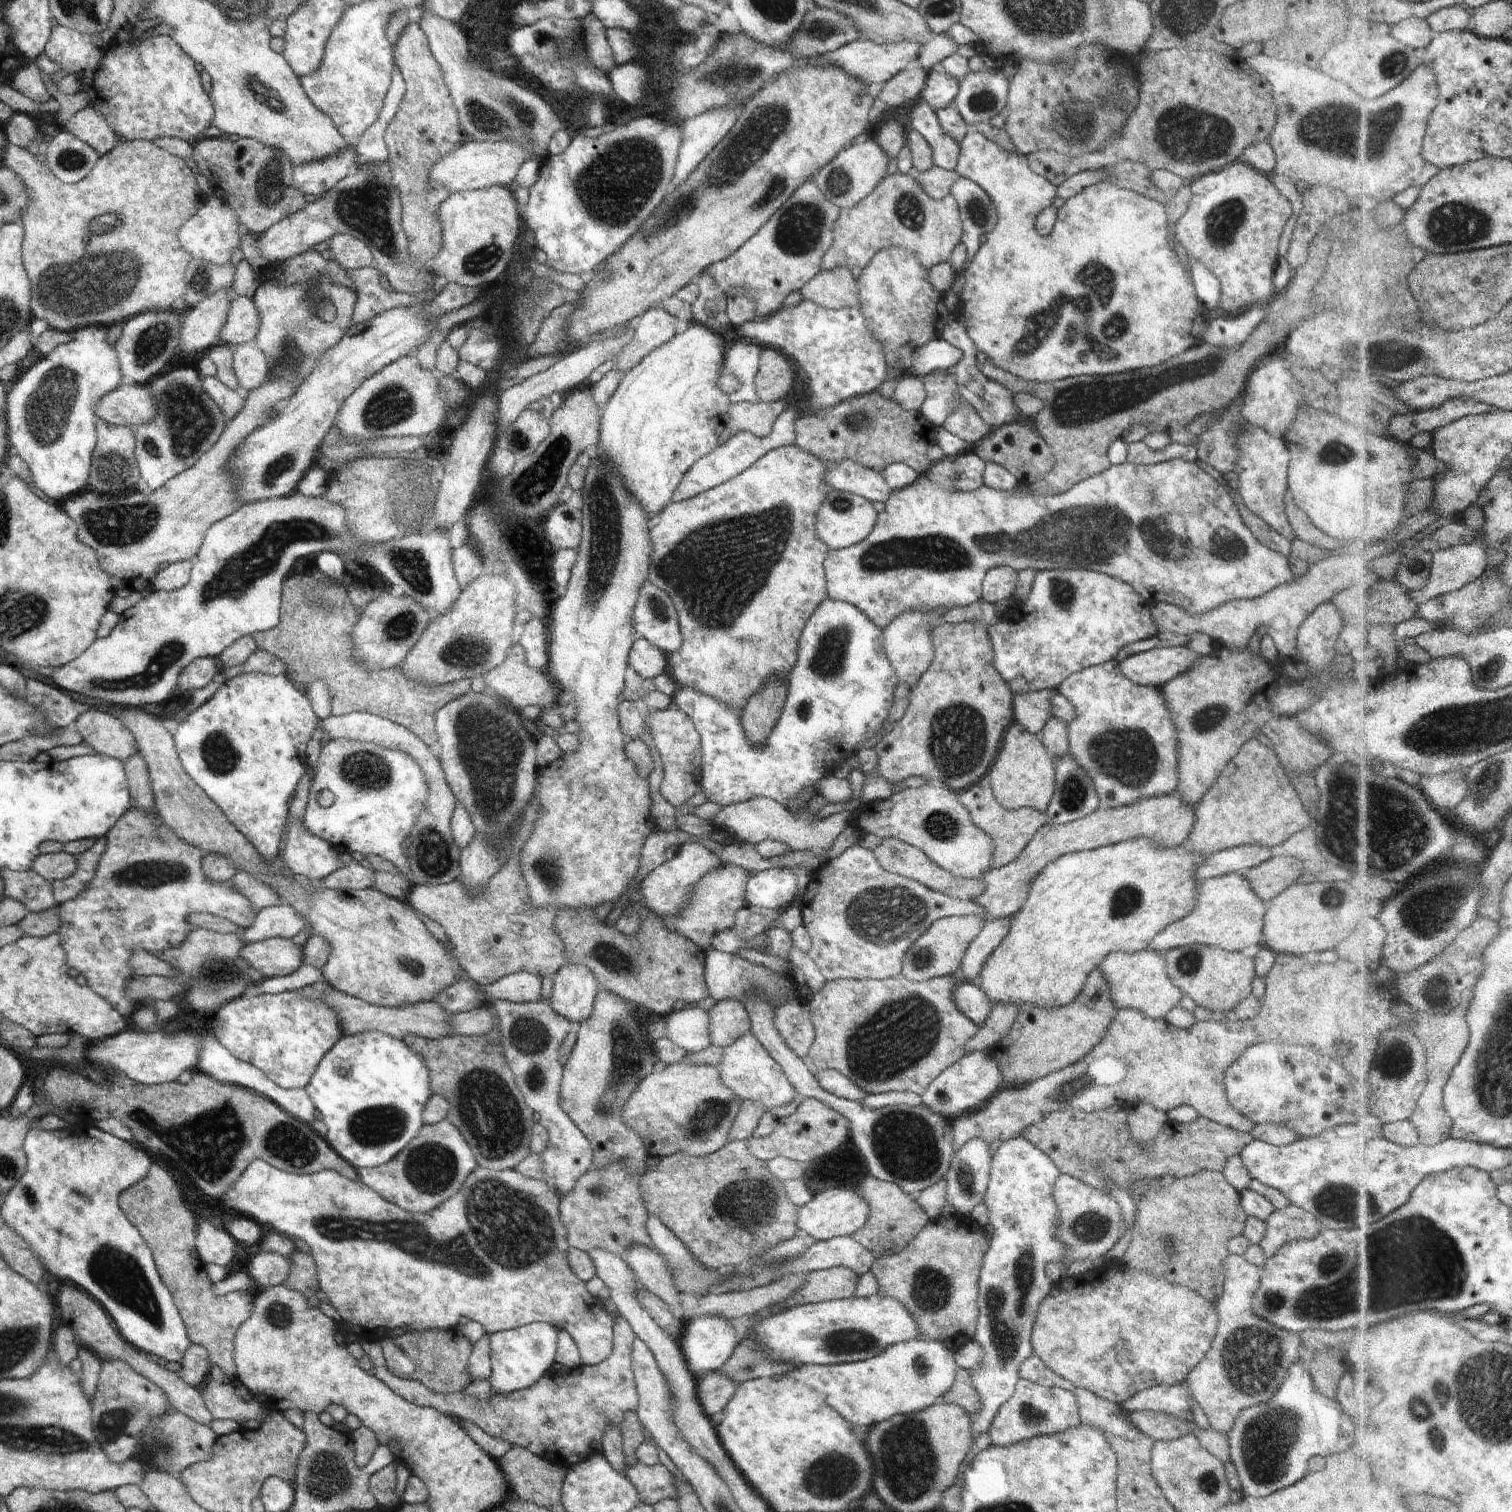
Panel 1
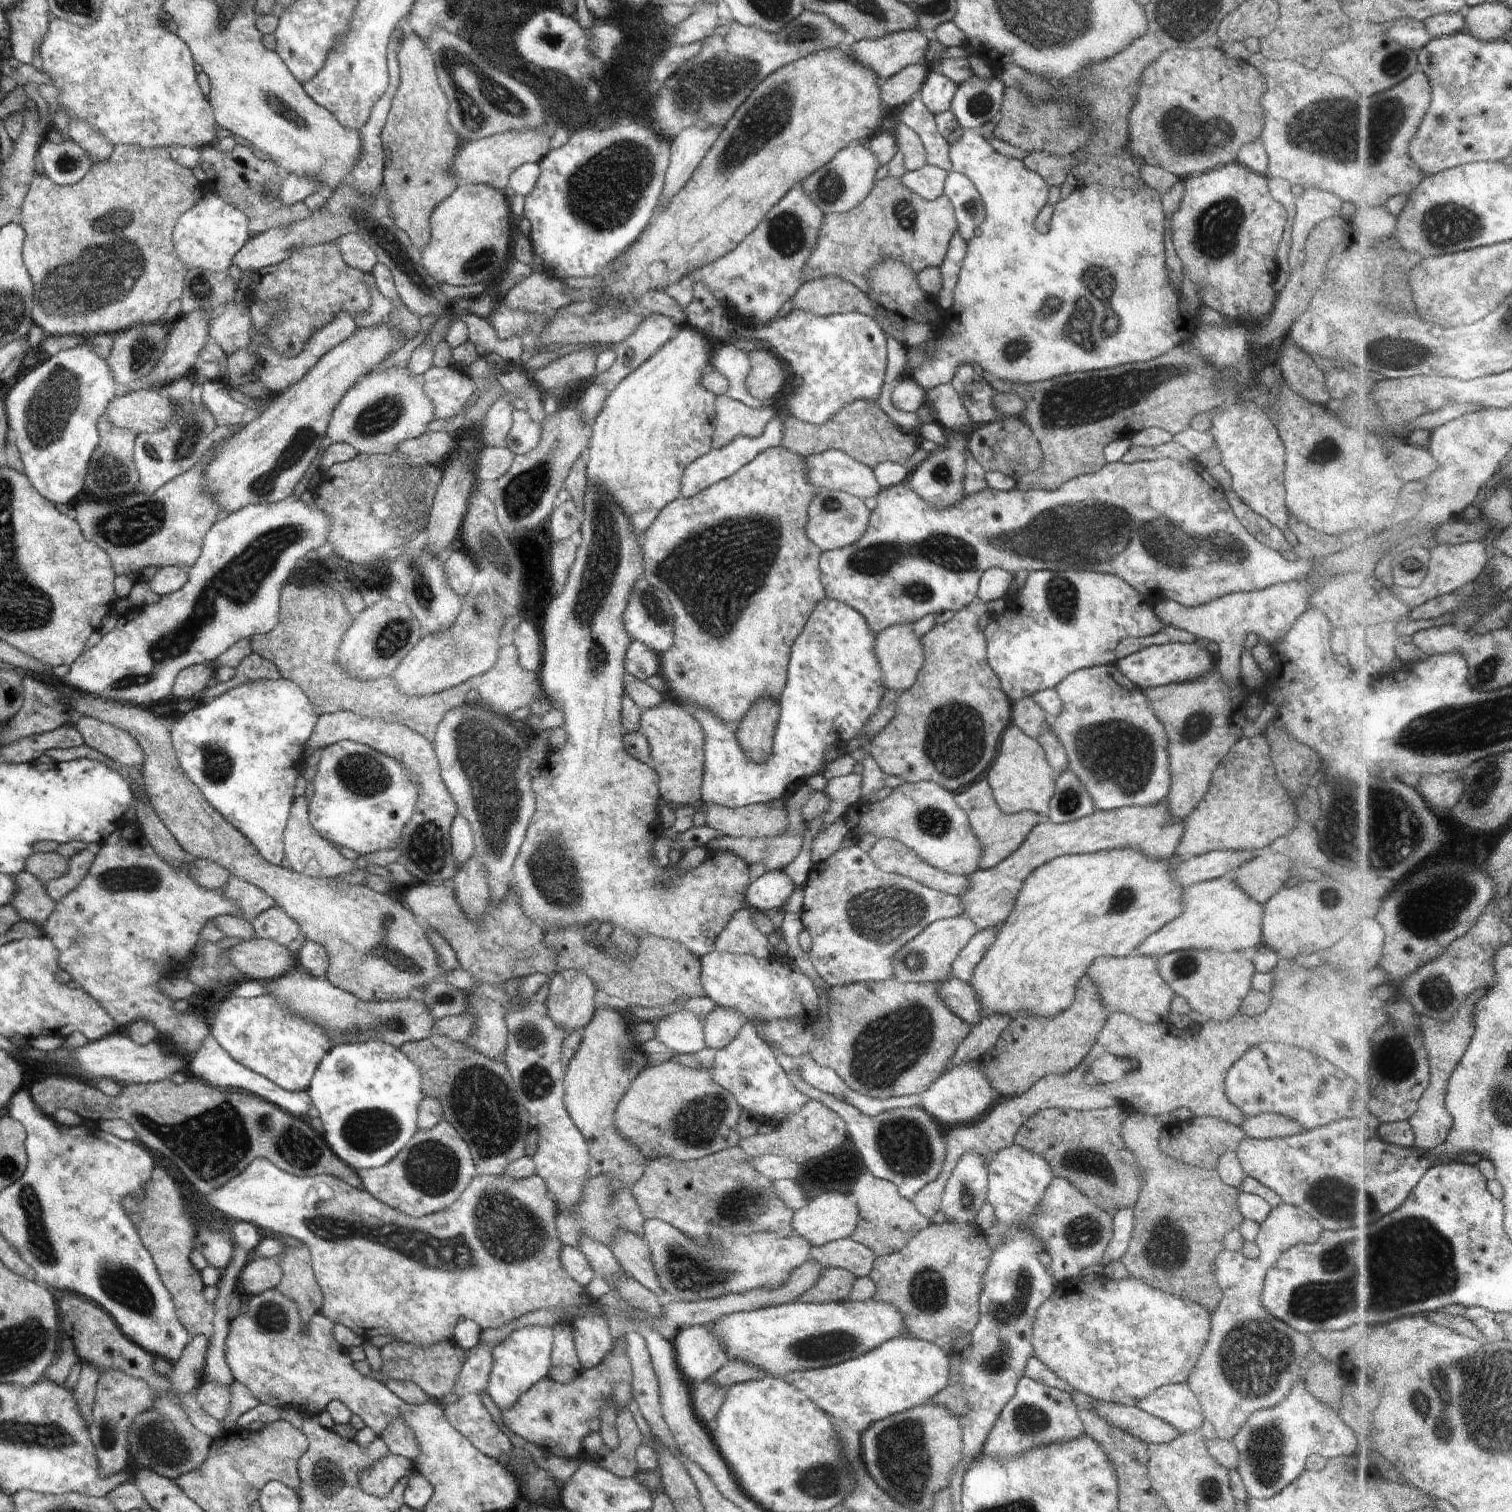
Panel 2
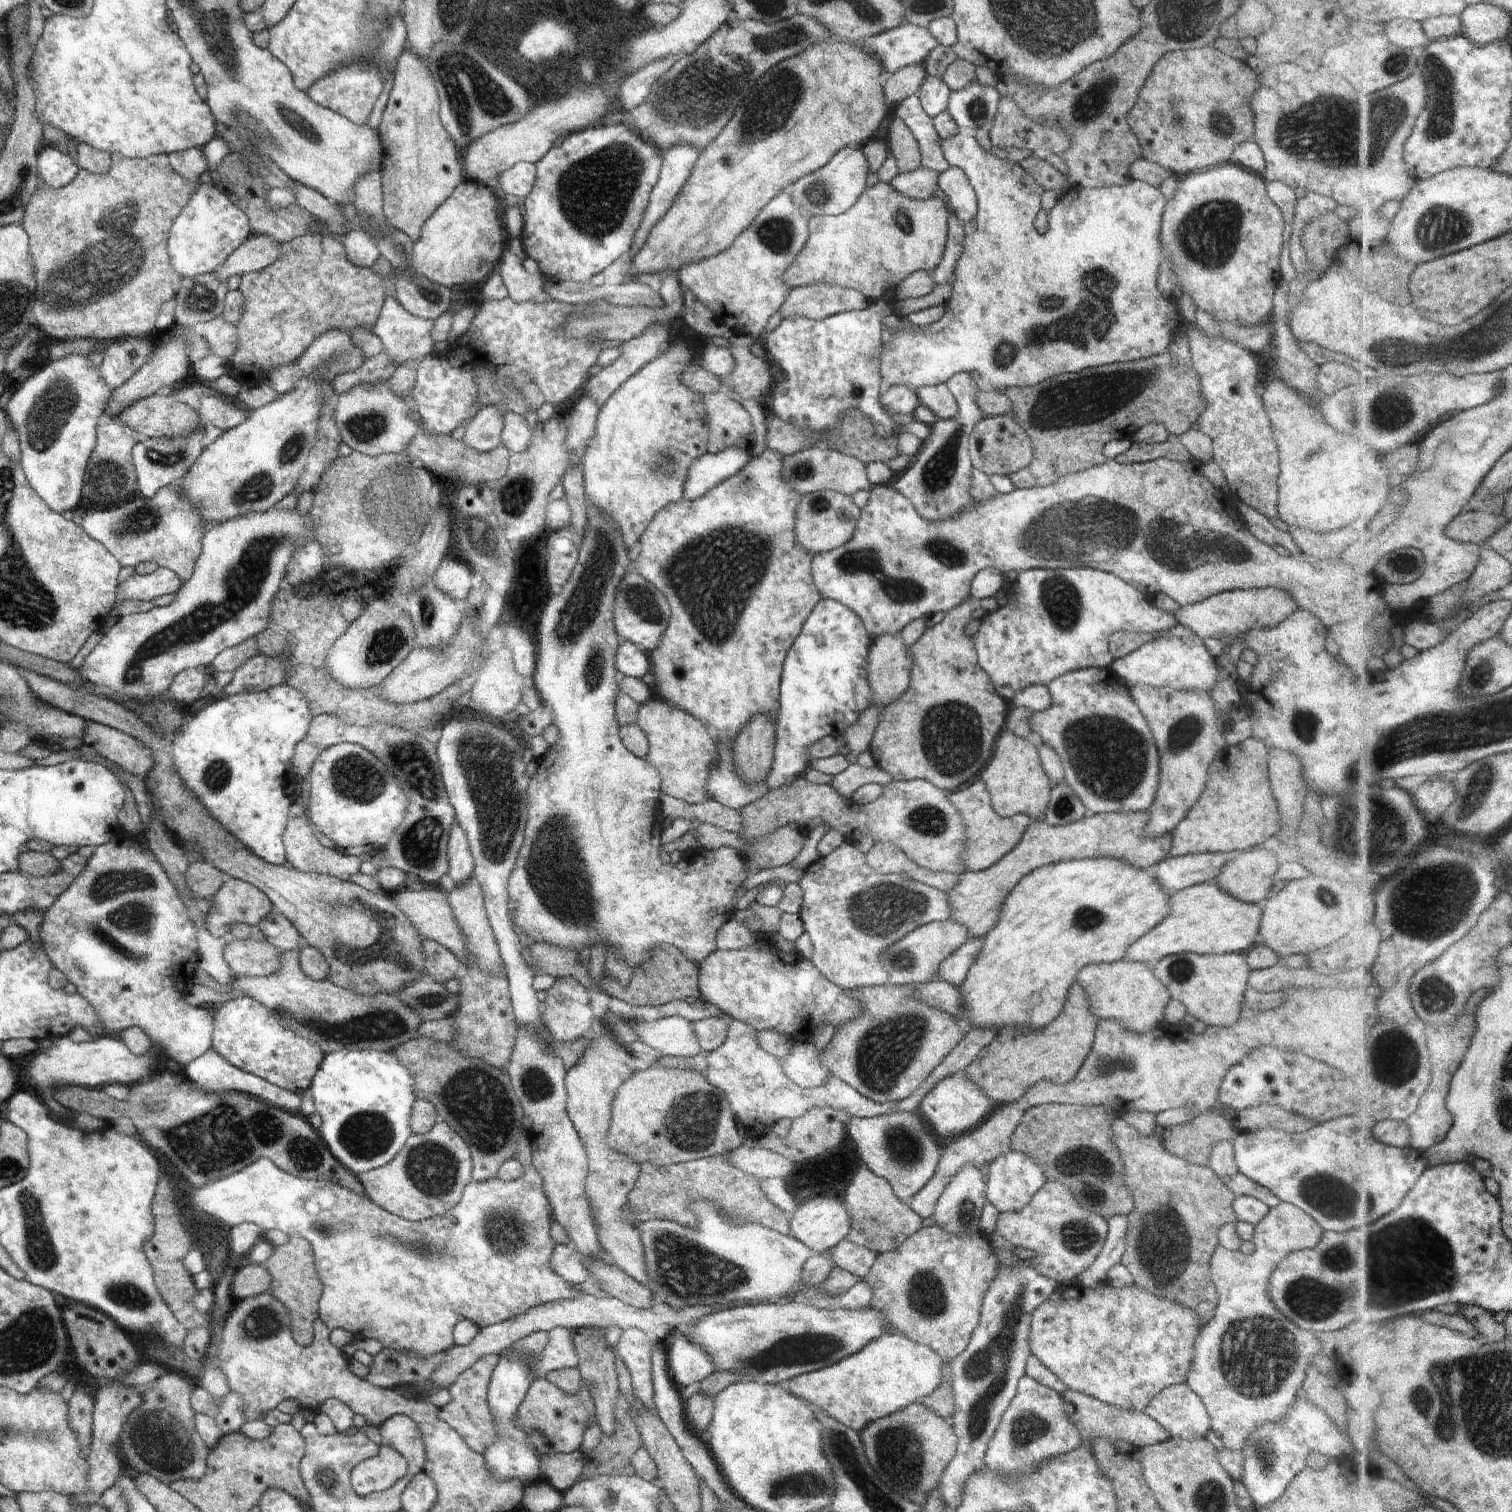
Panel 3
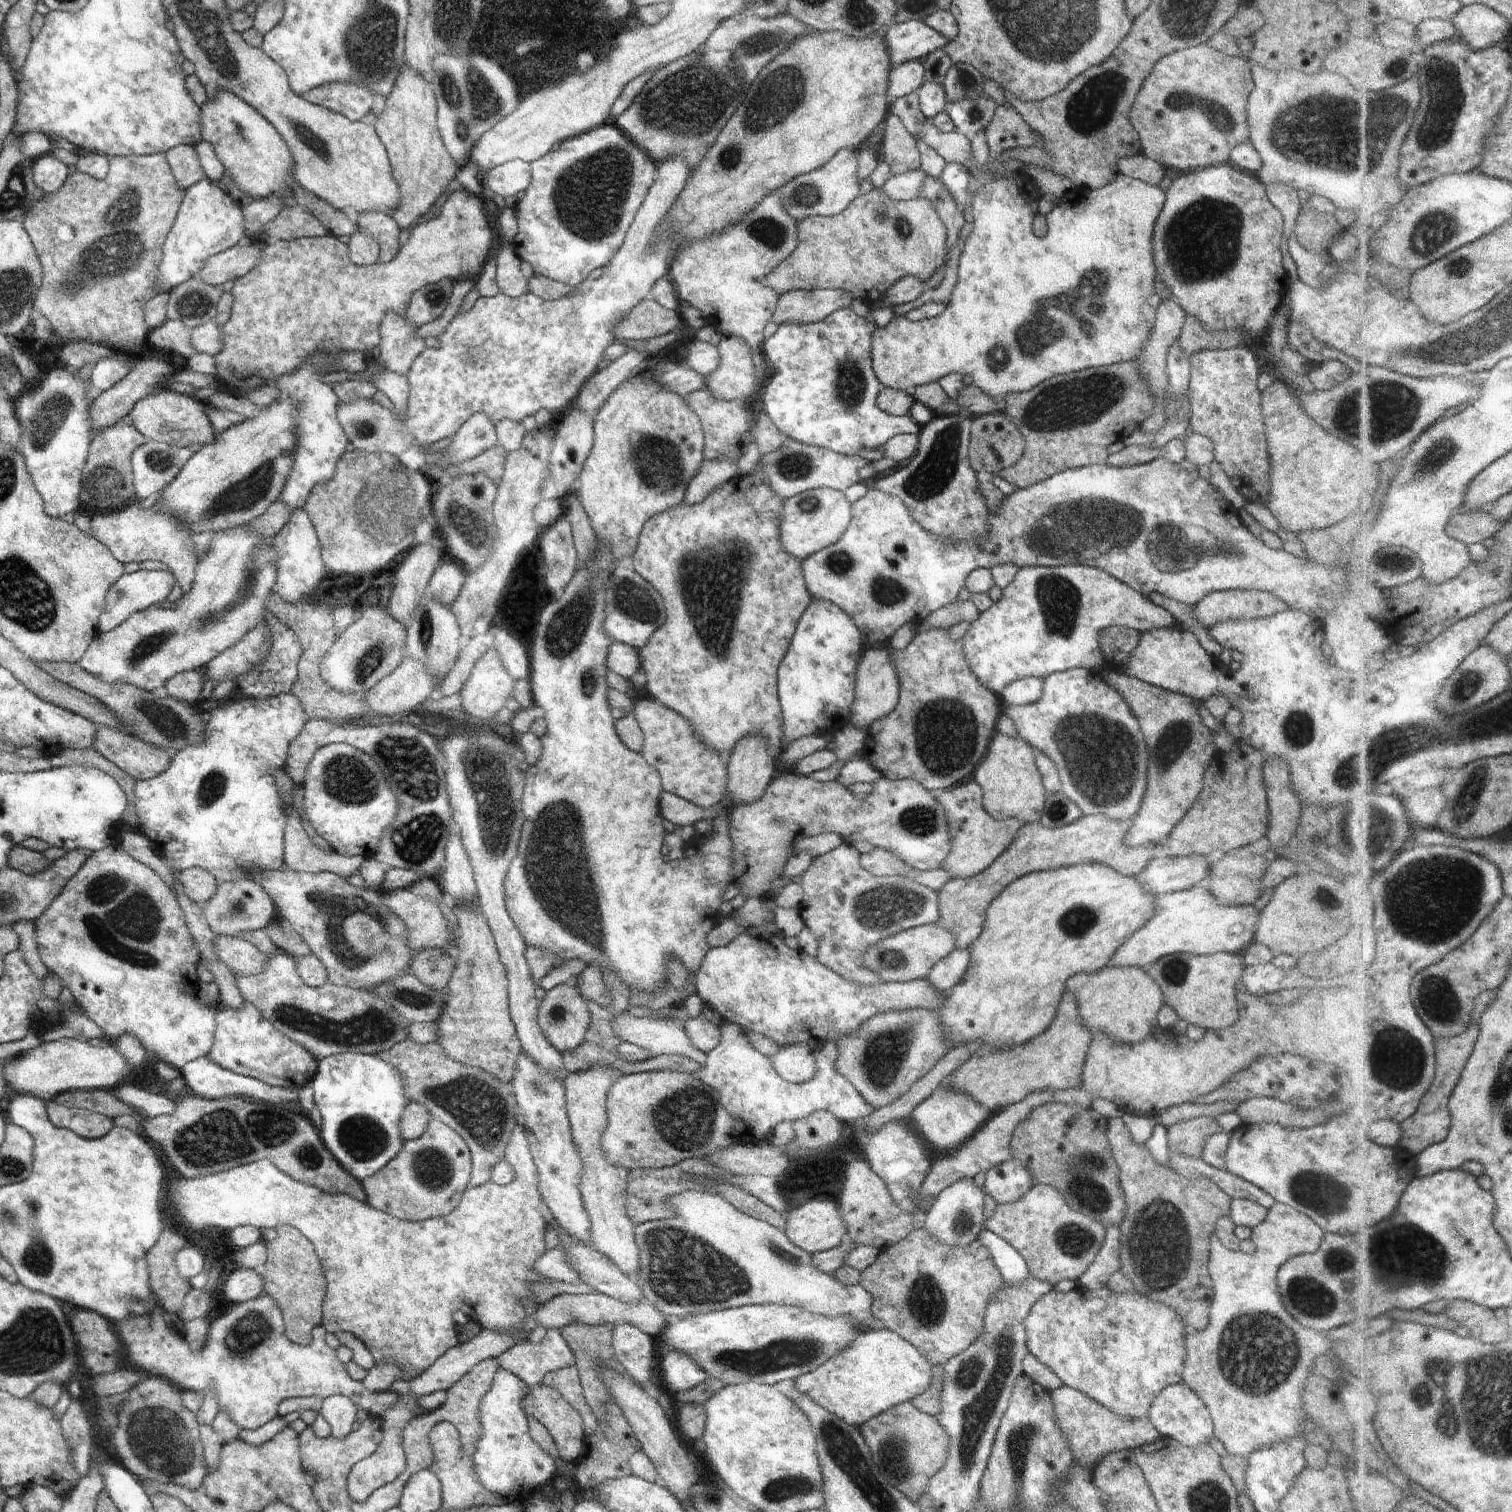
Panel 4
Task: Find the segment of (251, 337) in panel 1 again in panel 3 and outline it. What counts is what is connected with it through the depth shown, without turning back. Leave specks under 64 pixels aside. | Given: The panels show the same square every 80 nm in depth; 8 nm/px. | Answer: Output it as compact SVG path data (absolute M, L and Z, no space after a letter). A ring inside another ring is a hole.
M218 315L216 318L198 323L194 331L207 342L214 355L228 361L239 347L239 332L235 324Z

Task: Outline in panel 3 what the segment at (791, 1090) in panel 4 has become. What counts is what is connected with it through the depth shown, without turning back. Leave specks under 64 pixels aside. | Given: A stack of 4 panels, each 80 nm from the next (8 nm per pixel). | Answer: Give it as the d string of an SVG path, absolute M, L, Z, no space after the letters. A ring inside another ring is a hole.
M730 1019L729 1031L724 1044L716 1050L707 1053L708 1068L702 1074L715 1087L722 1089L726 1093L726 1098L730 1103L731 1109L735 1112L736 1118L741 1123L743 1129L748 1135L762 1134L771 1130L771 1126L776 1121L786 1119L791 1121L793 1118L802 1116L809 1108L829 1106L833 1109L838 1109L840 1114L844 1112L846 1116L852 1115L855 1117L877 1117L886 1113L893 1113L897 1102L889 1102L880 1104L870 1100L863 1094L860 1094L854 1087L846 1084L840 1077L831 1076L826 1084L819 1087L804 1088L798 1086L792 1079L787 1077L783 1071L780 1059L772 1056L768 1051L765 1051L758 1042L757 1030L752 1026L744 1024L736 1019Z

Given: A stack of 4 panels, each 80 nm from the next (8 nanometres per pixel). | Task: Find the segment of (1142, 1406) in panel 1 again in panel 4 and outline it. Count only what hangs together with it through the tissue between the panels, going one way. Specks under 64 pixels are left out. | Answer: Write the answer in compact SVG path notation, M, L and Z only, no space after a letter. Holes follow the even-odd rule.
M1174 1384L1174 1386L1164 1388L1164 1390L1156 1396L1156 1400L1152 1402L1147 1417L1162 1436L1172 1438L1172 1440L1180 1442L1182 1446L1190 1448L1209 1442L1210 1436L1212 1436L1212 1430L1214 1430L1206 1406L1200 1402L1200 1398L1198 1398L1192 1390L1186 1388L1184 1384Z

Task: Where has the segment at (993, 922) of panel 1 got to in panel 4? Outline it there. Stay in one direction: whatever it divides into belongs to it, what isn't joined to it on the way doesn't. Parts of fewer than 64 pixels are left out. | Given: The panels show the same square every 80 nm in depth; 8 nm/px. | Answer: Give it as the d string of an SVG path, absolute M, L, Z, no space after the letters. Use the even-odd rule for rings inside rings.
M968 948L954 949L928 971L926 980L946 994L950 988L962 980L970 955Z

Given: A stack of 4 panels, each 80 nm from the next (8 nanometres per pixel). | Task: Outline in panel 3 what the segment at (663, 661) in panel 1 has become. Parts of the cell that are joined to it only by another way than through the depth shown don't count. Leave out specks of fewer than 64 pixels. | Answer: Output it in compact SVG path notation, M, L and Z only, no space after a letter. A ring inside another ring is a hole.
M630 641L620 643L615 658L615 667L624 676L634 677L638 680L641 680L642 676L651 673L648 653Z

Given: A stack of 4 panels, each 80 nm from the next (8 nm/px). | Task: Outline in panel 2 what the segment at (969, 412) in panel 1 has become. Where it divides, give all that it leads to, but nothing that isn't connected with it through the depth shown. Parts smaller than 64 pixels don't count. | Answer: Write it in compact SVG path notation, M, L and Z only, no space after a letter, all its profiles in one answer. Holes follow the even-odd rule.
M948 383L940 385L925 392L928 406L937 410L937 422L946 430L970 436L980 425L975 426L970 413L964 406L963 400L958 396L954 387Z

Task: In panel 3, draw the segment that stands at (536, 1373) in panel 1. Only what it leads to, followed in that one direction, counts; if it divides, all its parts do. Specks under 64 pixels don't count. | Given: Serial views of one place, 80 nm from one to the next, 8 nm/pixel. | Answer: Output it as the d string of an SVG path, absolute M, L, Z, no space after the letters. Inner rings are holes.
M536 1331L514 1341L507 1349L498 1354L499 1359L492 1373L487 1401L499 1436L482 1455L487 1467L497 1479L513 1478L525 1482L526 1485L544 1479L539 1463L540 1454L530 1444L529 1436L515 1425L515 1414L535 1379L535 1374L532 1369L529 1369L528 1363L544 1352L548 1341L549 1331Z

